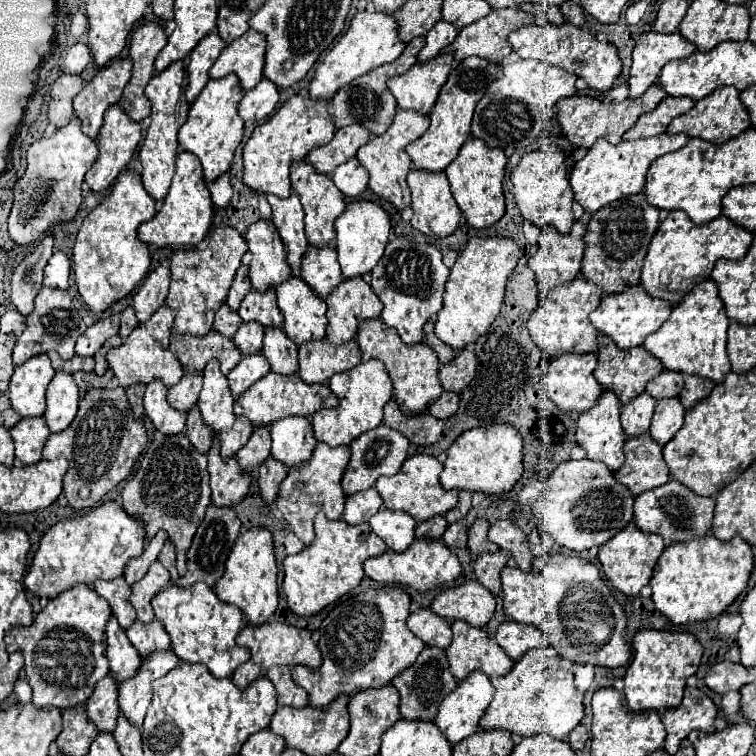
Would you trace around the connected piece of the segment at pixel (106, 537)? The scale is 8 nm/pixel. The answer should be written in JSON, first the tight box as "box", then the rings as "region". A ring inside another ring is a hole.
{"box":[24,501,144,599],"region":[[[106,501],[94,511],[56,523],[40,541],[24,585],[36,597],[54,599],[74,585],[92,585],[94,579],[116,579],[130,559],[142,555],[144,525],[132,519],[118,503]]]}

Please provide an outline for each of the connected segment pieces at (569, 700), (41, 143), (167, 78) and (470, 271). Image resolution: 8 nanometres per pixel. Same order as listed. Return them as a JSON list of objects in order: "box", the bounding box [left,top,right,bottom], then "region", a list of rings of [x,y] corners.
[{"box":[480,649,584,739],"region":[[[530,649],[508,675],[492,677],[492,685],[496,689],[494,699],[480,719],[480,729],[484,731],[506,729],[518,737],[544,733],[552,739],[566,739],[584,717],[584,697],[574,687],[574,673],[560,665],[554,649]]]},{"box":[8,117,96,245],"region":[[[74,117],[66,127],[56,129],[50,139],[34,141],[26,151],[26,159],[28,167],[14,185],[14,203],[8,217],[10,239],[18,245],[32,245],[54,225],[76,217],[82,201],[80,179],[96,159],[96,143],[80,131],[80,121]]]},{"box":[138,61,188,201],"region":[[[176,61],[172,63],[166,71],[154,75],[150,79],[150,83],[146,85],[146,97],[152,105],[152,113],[150,113],[150,127],[146,131],[146,139],[140,147],[138,159],[142,163],[142,185],[148,191],[148,195],[154,201],[162,201],[170,181],[174,177],[174,161],[178,155],[178,129],[184,125],[186,115],[188,115],[188,101],[184,97],[184,81],[186,81],[186,65],[184,61]]]},{"box":[436,237,522,351],"region":[[[472,237],[450,269],[444,307],[436,319],[436,337],[450,345],[454,351],[476,343],[476,339],[484,335],[498,317],[504,305],[508,277],[520,257],[522,251],[510,237]]]}]

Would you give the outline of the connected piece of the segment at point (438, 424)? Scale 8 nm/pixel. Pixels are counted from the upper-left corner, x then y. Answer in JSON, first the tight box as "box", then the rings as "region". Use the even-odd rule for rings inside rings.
{"box":[384,401,444,445],"region":[[[390,401],[384,407],[384,421],[386,427],[400,431],[402,435],[406,435],[410,439],[410,443],[414,445],[432,445],[438,441],[438,437],[442,435],[442,427],[444,421],[424,413],[424,415],[402,415],[398,405],[394,401]]]}

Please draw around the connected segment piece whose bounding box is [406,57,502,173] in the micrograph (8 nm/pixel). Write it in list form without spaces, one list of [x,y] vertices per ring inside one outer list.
[[[468,57],[462,63],[456,63],[452,67],[450,77],[448,77],[446,85],[442,87],[436,105],[432,107],[432,111],[428,115],[430,117],[428,131],[406,147],[416,169],[438,173],[438,171],[444,171],[456,159],[460,147],[470,137],[470,123],[472,123],[476,103],[482,99],[486,87],[494,79],[500,77],[500,73],[502,73],[502,65],[490,63],[490,61],[478,59],[478,57]]]

